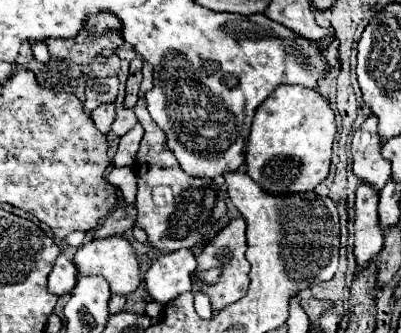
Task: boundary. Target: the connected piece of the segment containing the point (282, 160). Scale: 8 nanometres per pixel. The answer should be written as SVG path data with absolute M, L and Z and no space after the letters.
M302 85L276 87L256 109L246 149L246 171L270 193L304 193L322 183L330 169L336 119L330 101Z

